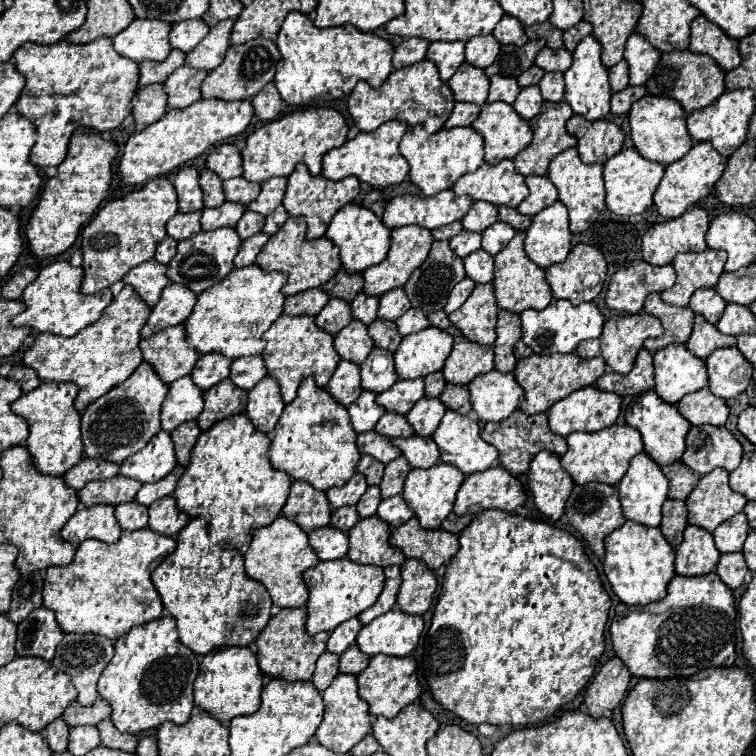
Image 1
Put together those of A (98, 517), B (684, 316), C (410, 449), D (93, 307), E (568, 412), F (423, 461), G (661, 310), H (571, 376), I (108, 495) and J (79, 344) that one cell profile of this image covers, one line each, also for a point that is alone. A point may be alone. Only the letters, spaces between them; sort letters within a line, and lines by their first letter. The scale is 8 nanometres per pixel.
A
B G
C F
D
E
H
I
J

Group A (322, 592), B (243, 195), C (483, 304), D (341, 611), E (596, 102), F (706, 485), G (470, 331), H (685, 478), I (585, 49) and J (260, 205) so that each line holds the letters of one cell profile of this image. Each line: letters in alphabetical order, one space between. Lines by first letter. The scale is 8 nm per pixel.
A D
B
C G
E I
F
H
J

